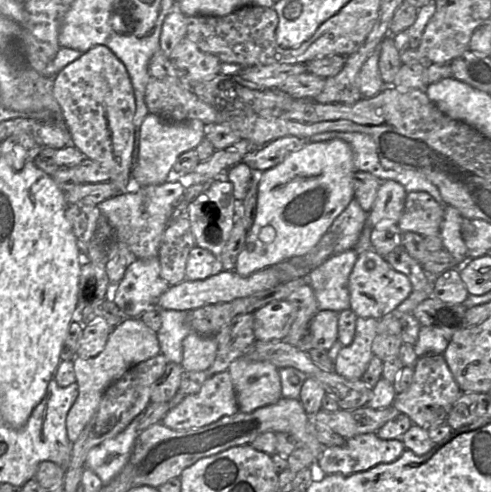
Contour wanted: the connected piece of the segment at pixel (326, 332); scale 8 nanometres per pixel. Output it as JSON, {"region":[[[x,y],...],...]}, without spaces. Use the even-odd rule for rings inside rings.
{"region":[[[333,310],[318,311],[309,323],[310,330],[297,345],[302,351],[323,349],[328,351],[338,340],[338,315]]]}

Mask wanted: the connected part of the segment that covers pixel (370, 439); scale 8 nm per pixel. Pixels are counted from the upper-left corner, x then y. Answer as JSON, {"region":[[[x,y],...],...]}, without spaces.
{"region":[[[376,433],[359,434],[345,444],[327,447],[316,461],[320,475],[357,474],[398,460],[405,446],[400,439],[384,440]]]}

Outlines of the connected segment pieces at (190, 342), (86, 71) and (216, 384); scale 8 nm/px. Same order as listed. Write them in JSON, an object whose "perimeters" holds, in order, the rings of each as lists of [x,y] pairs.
{"perimeters":[[[[192,333],[183,340],[183,358],[181,365],[184,371],[207,370],[215,360],[217,341],[215,335]]],[[[96,45],[81,57],[65,66],[54,78],[53,93],[60,106],[63,119],[70,131],[72,145],[78,148],[88,159],[99,162],[110,174],[111,182],[119,193],[132,191],[131,177],[133,169],[134,115],[136,111],[132,83],[125,65],[106,46]]],[[[228,370],[210,376],[196,393],[170,409],[161,423],[172,430],[197,429],[239,412]]]]}

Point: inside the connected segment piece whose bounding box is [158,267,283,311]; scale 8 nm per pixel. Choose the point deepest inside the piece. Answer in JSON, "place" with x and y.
{"place":[225,286]}

